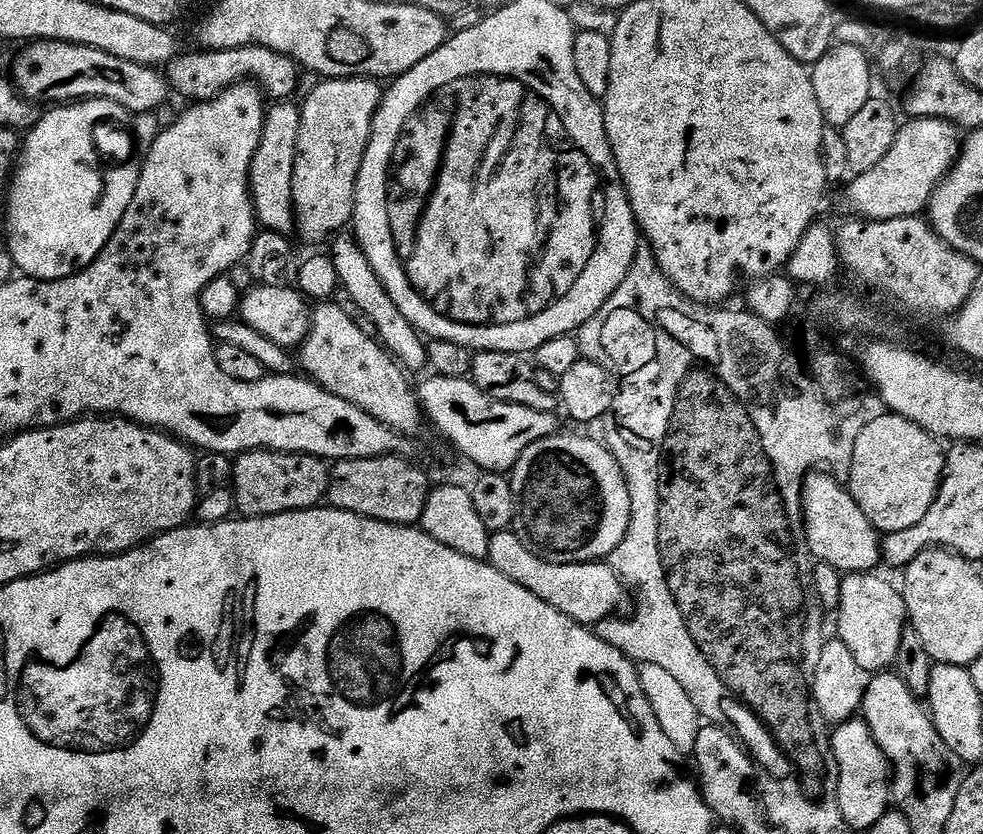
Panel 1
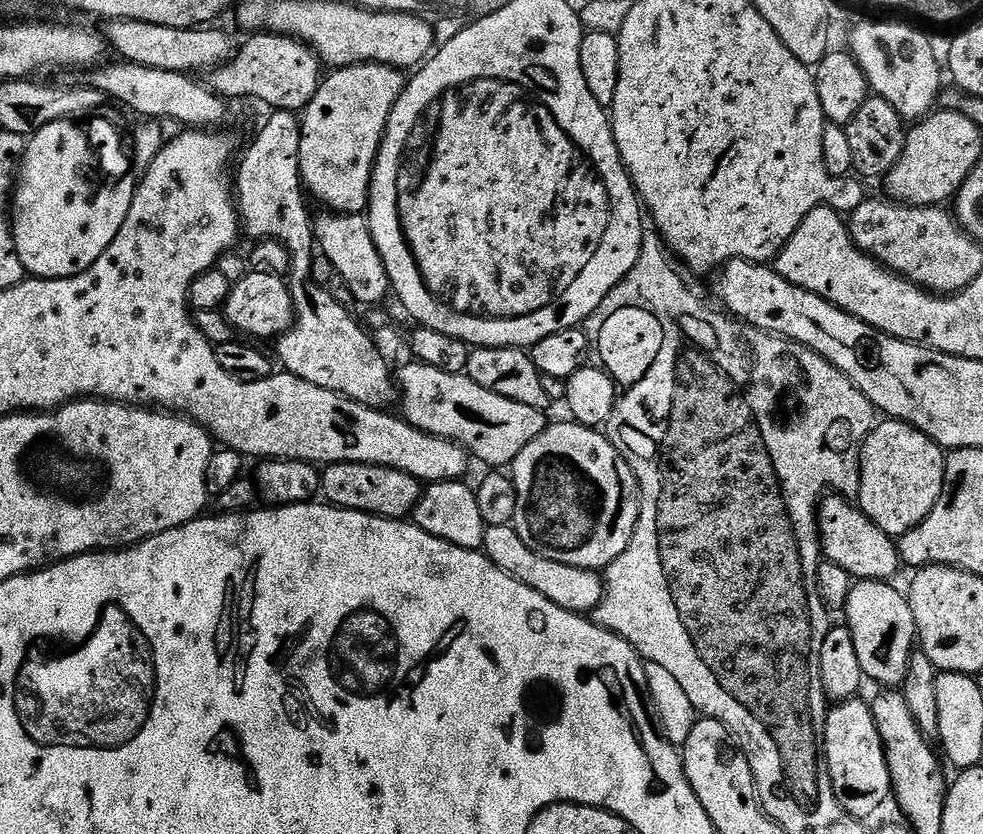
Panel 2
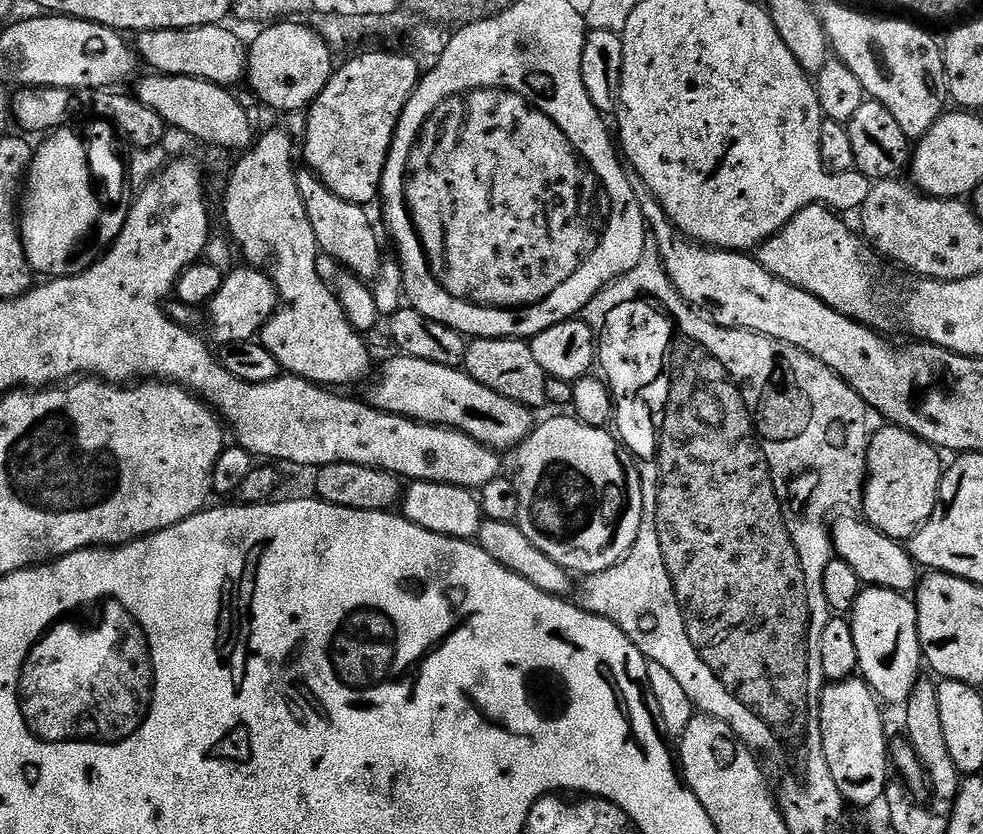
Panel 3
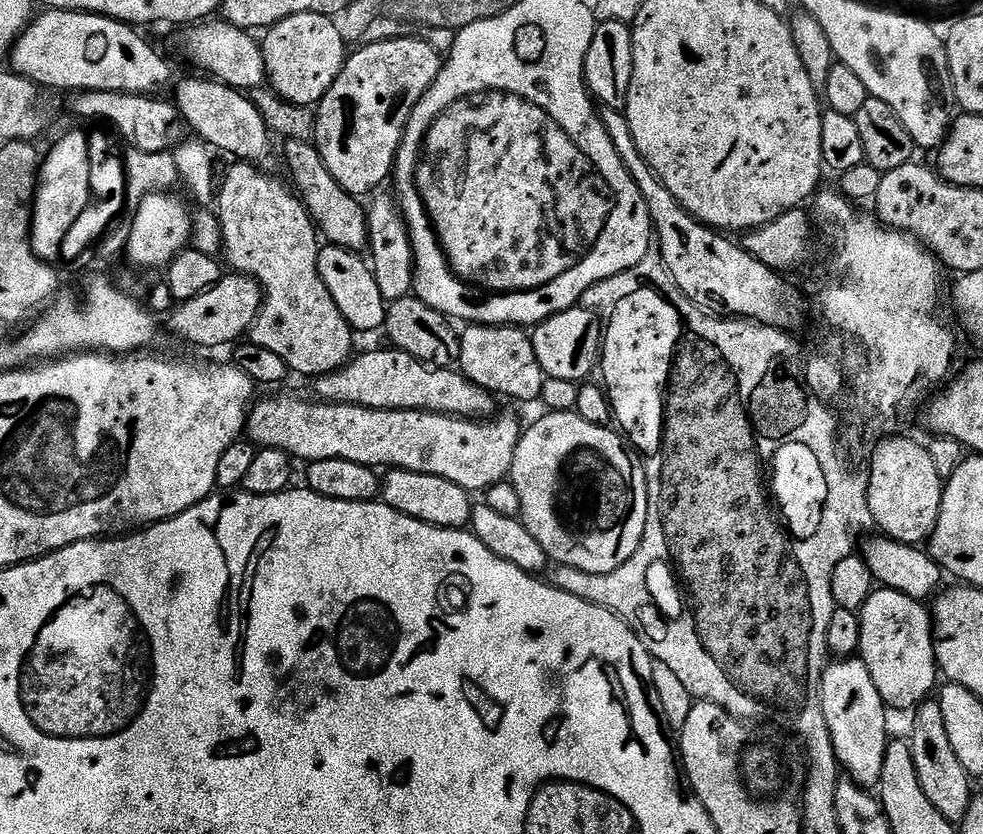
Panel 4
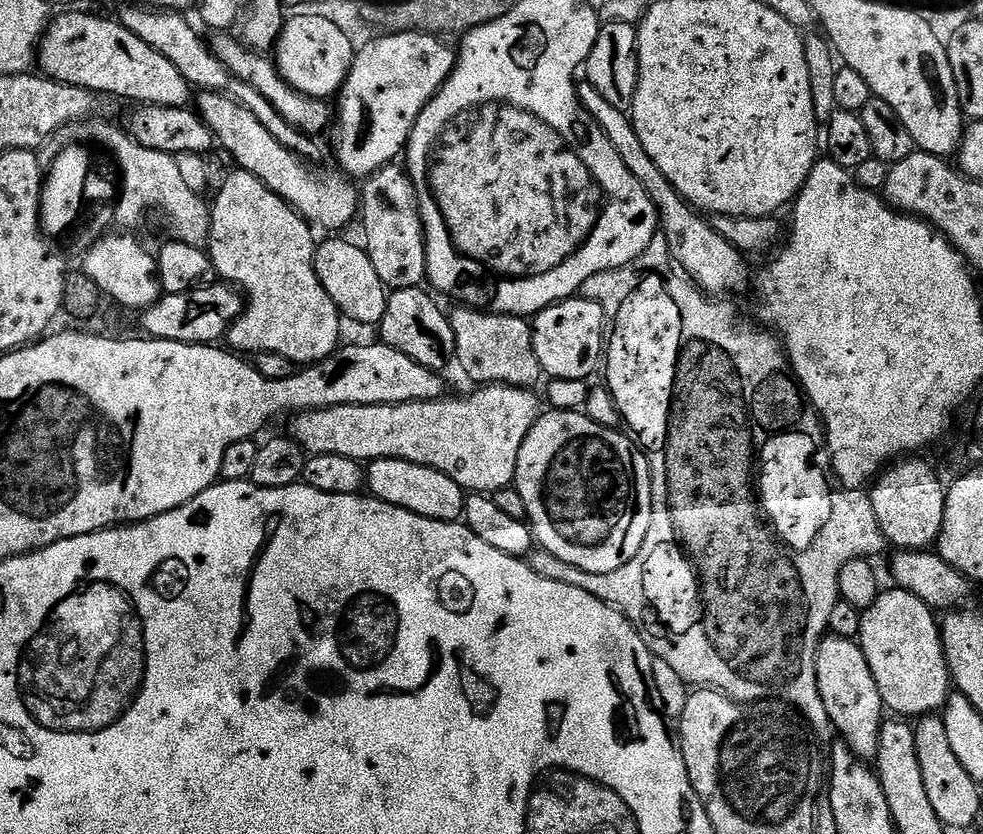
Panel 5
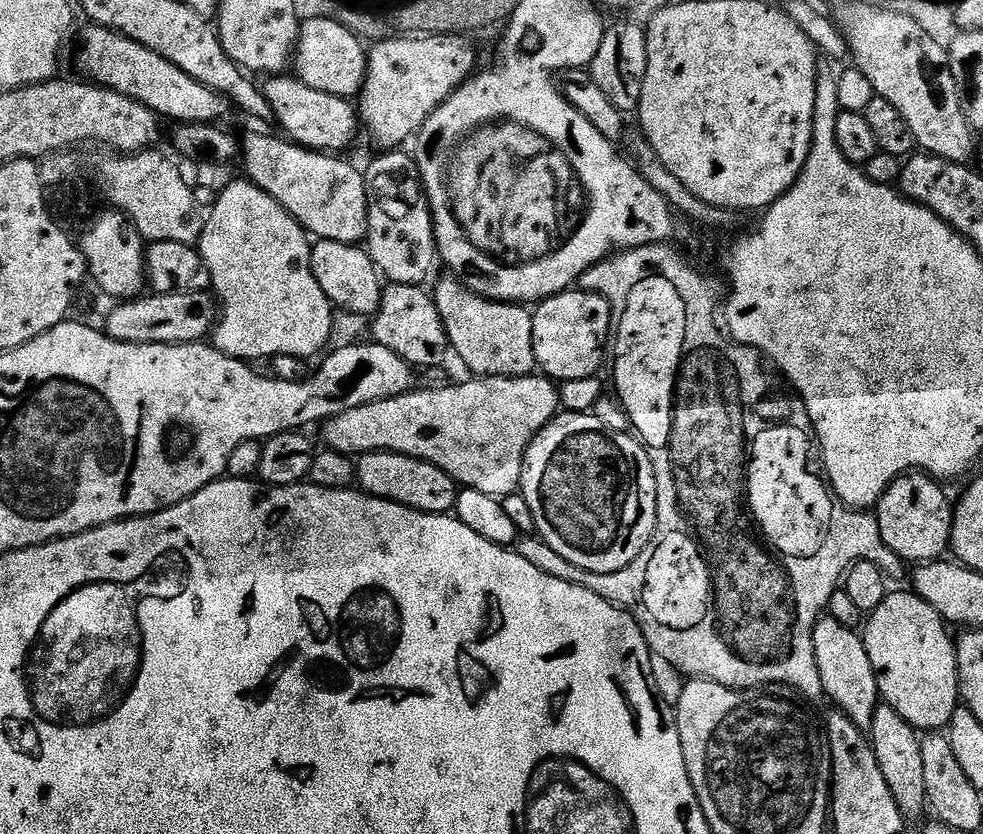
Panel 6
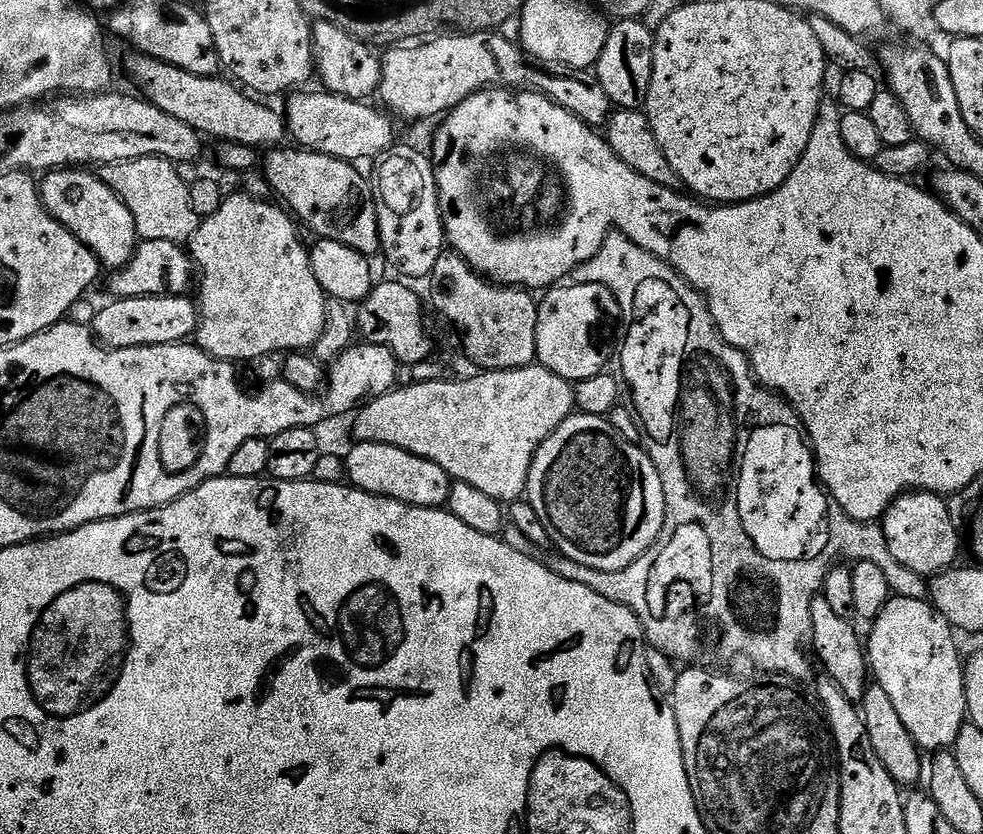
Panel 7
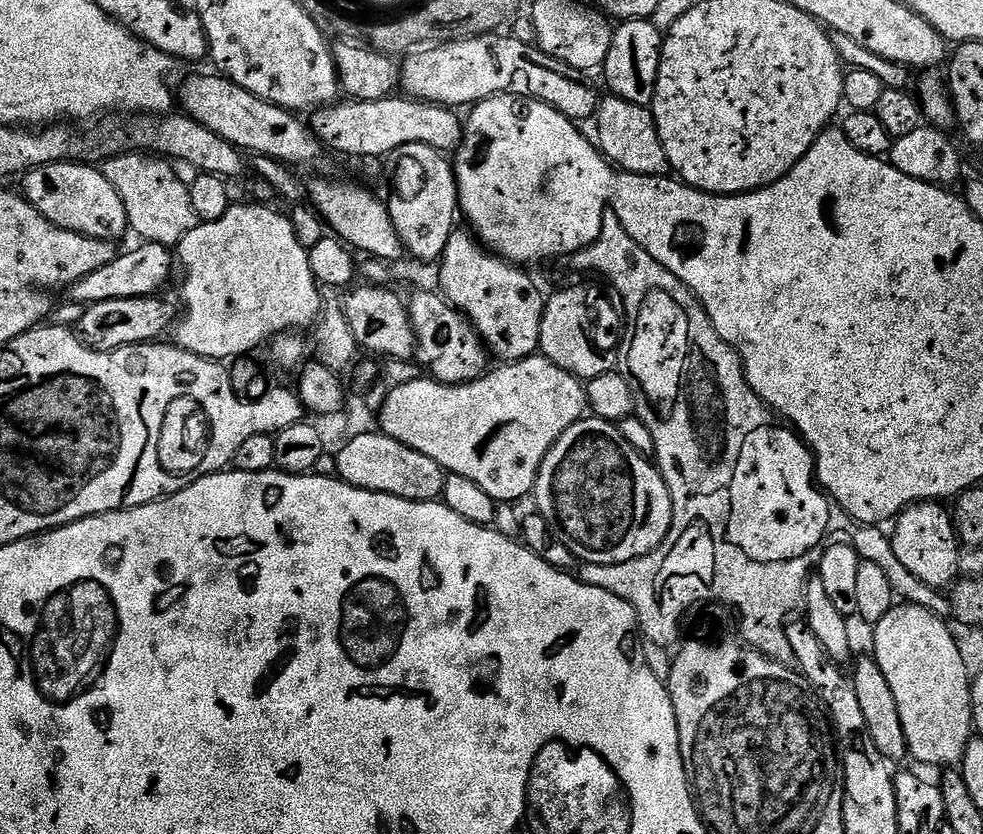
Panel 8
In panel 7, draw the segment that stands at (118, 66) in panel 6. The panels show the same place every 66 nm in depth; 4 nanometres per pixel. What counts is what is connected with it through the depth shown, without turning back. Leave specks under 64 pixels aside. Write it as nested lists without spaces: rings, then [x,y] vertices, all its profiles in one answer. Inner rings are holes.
[[[132,54],[128,60],[128,72],[132,75],[133,82],[140,84],[139,91],[143,99],[158,106],[158,110],[166,110],[166,114],[186,122],[186,126],[195,132],[208,138],[213,136],[213,141],[238,142],[257,150],[285,143],[286,121],[283,115],[277,109],[275,112],[274,109],[259,104],[264,102],[253,98],[231,79],[220,80],[216,76],[190,74],[178,66],[170,66],[153,56],[143,54]]]

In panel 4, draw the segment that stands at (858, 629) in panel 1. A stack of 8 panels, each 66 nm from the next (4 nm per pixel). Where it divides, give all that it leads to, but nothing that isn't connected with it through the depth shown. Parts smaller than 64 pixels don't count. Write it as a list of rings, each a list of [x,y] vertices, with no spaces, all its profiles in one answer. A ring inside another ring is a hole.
[[[880,586],[873,591],[871,598],[864,603],[858,613],[861,626],[859,659],[863,660],[866,670],[870,670],[870,678],[874,678],[874,686],[878,686],[878,694],[882,694],[885,705],[892,710],[895,708],[915,710],[938,688],[938,683],[936,684],[938,669],[932,645],[932,617],[929,609],[924,607],[925,605],[921,601]]]

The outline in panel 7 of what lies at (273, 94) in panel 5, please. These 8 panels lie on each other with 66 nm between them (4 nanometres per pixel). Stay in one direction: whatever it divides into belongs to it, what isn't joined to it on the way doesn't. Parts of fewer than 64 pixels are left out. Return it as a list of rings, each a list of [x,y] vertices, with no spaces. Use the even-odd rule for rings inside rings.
[[[297,90],[287,97],[288,105],[282,108],[282,115],[286,121],[286,132],[292,136],[301,149],[318,154],[326,154],[330,158],[347,160],[349,162],[361,162],[360,160],[375,161],[382,153],[389,151],[397,143],[396,128],[393,117],[387,111],[379,107],[371,108],[371,103],[363,100],[351,100],[345,96],[335,96],[327,90],[320,92],[308,92],[309,90]]]

